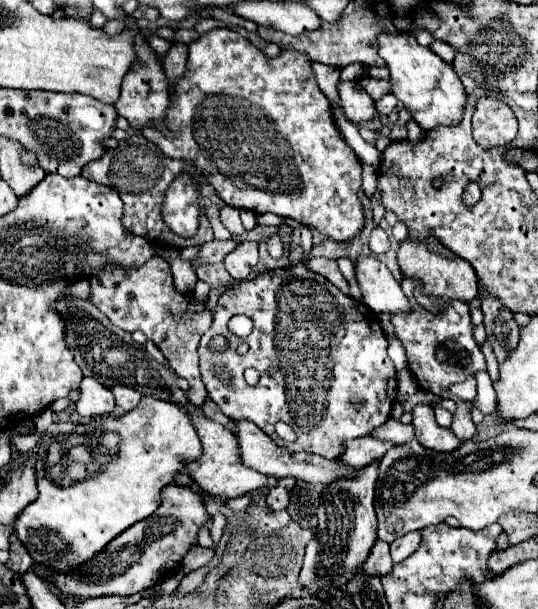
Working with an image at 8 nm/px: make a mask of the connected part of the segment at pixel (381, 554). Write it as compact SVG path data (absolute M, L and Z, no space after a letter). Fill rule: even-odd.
M376 541L372 551L370 551L370 557L364 565L364 571L366 575L370 577L382 577L382 575L388 575L388 571L392 571L392 557L390 557L390 545L384 543L384 541Z

